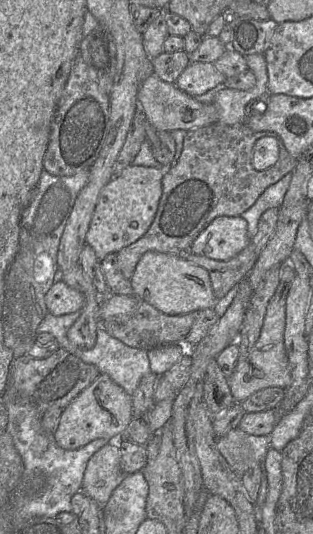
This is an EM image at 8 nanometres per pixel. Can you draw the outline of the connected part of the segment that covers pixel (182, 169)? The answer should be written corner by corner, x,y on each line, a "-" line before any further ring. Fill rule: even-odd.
219,123
187,131
177,163
171,167
162,167
164,171
162,195
151,226
140,239
116,253
118,266
124,277
128,279
132,277
139,260
148,251
177,256
191,253
190,248
194,240
215,218
241,216
254,205
269,186
277,183
287,173
293,172
296,164
297,159
289,154
281,139
273,132
255,132
245,124
223,125
-
264,136
276,139
279,151
278,160
270,168
258,171
252,165
253,149
256,141

